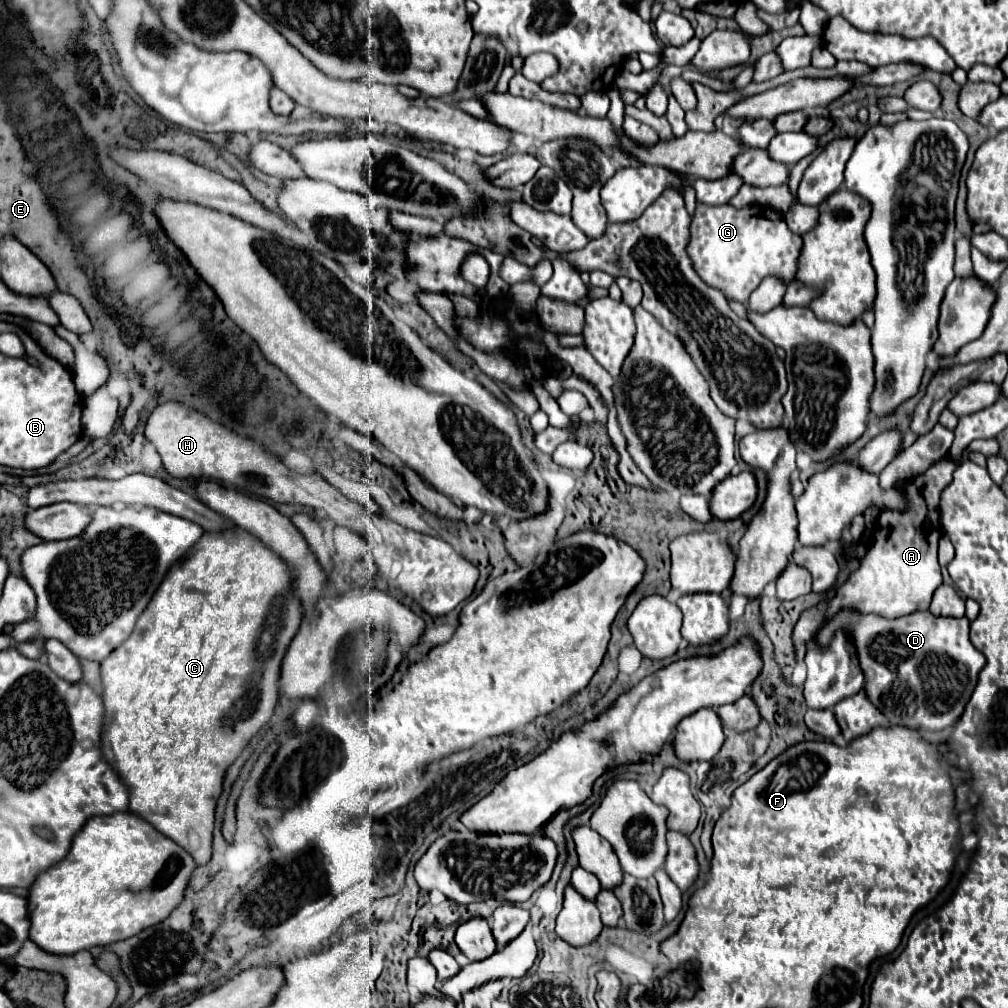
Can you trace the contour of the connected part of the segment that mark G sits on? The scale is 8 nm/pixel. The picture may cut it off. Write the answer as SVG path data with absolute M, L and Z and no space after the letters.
M697 203L693 219L691 219L691 245L687 247L687 255L693 263L695 273L711 287L719 289L727 299L735 299L739 303L745 303L749 299L749 293L765 279L765 277L779 277L785 285L789 285L795 277L795 259L801 251L801 237L787 229L787 223L783 215L779 215L775 209L765 205L753 205L735 209L733 205L703 205Z

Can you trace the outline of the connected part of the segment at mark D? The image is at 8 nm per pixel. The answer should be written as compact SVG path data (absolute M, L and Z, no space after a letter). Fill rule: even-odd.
M843 611L831 627L823 629L819 641L827 643L831 631L839 625L851 629L871 703L875 703L893 725L915 731L941 731L951 727L963 713L977 685L977 675L985 665L985 657L969 641L967 617L941 617L931 611L919 611L885 619Z

